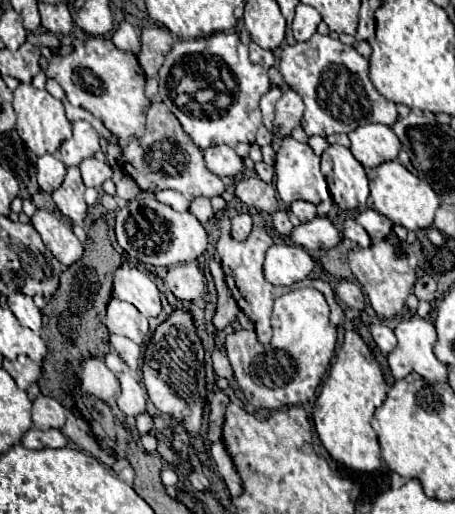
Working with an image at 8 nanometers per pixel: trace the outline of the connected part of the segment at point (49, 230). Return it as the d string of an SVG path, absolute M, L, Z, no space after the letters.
M38 209L32 215L32 225L40 233L44 245L62 265L68 267L82 257L82 243L76 239L68 218Z

